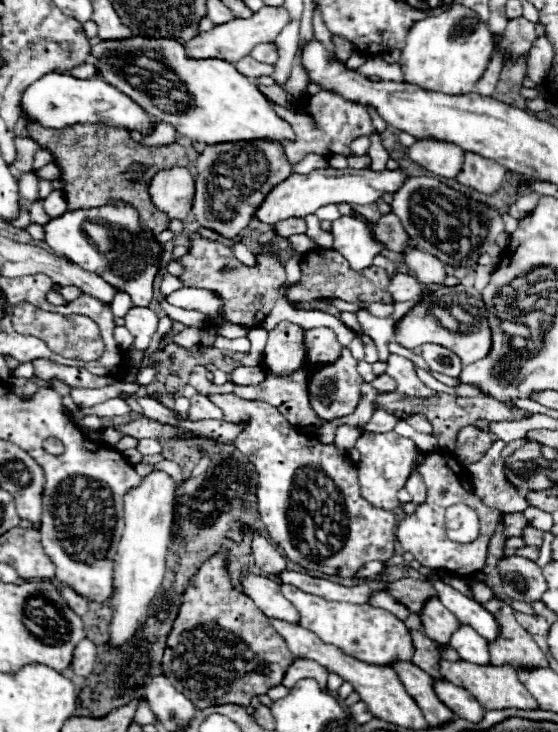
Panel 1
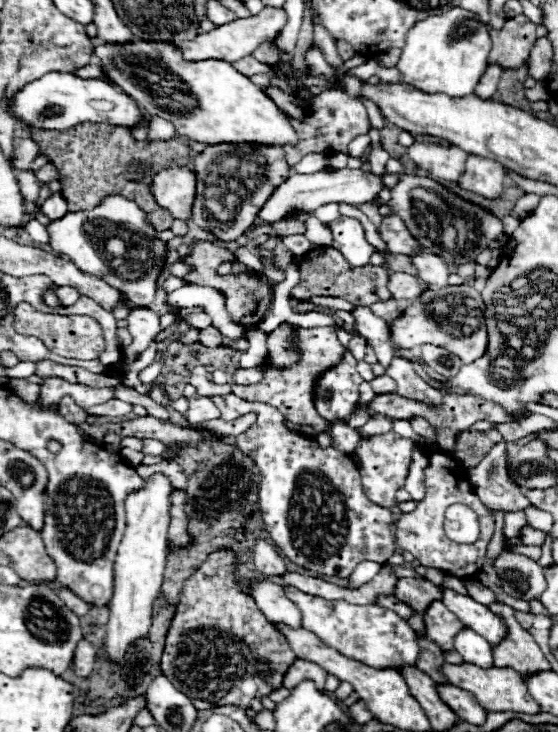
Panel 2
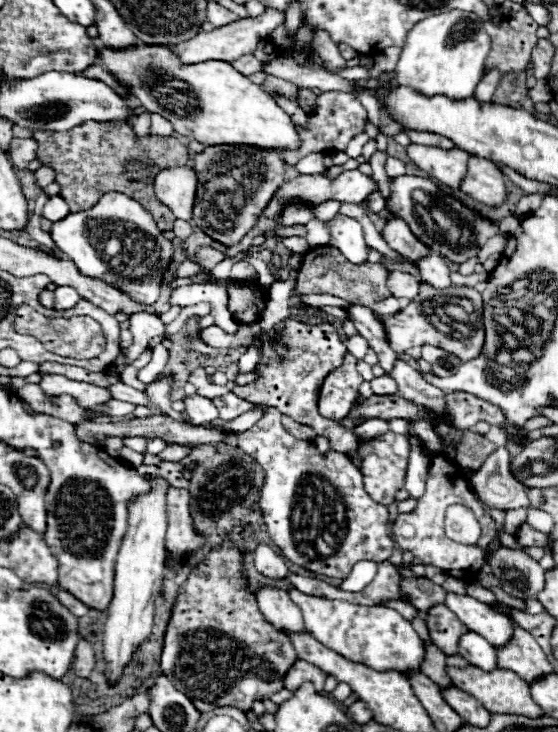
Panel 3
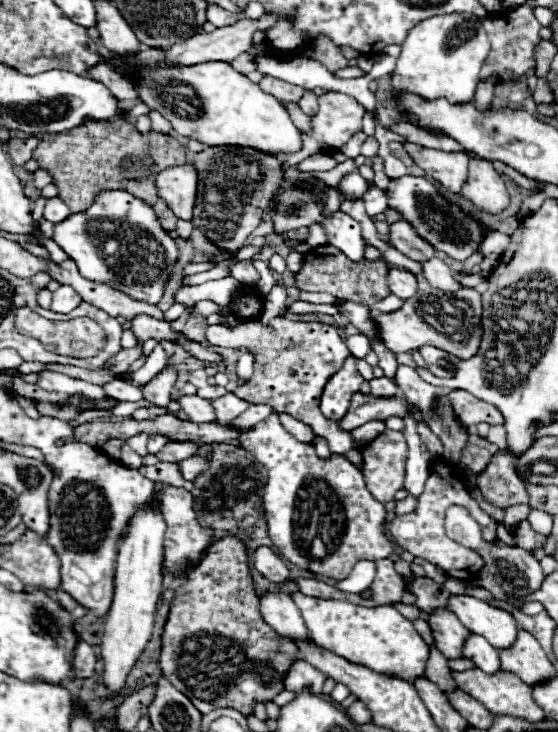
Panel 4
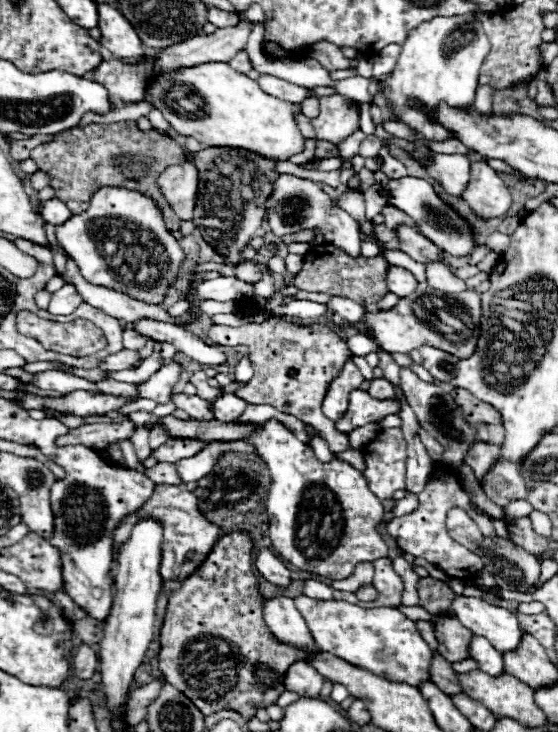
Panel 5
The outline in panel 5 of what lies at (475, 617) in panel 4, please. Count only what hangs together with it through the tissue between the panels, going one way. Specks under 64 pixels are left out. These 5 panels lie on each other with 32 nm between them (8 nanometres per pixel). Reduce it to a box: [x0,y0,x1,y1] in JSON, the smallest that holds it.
[452,596,522,652]

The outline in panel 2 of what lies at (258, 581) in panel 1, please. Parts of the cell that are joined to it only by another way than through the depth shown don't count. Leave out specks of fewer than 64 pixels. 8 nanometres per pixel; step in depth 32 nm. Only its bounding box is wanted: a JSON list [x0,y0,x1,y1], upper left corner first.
[250,582,302,628]

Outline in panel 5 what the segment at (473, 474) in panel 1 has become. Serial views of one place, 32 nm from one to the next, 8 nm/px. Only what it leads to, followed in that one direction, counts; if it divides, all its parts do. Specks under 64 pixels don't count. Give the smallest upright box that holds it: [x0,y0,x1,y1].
[482,458,526,508]

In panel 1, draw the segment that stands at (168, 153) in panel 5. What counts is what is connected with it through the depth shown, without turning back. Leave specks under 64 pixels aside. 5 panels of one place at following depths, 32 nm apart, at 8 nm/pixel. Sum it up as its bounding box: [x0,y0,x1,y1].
[28,124,188,234]

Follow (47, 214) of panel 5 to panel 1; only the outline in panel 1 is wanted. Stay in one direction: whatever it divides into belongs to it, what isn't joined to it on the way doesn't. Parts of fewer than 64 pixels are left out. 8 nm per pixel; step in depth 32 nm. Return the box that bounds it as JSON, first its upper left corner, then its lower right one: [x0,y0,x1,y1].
[44,190,68,218]

